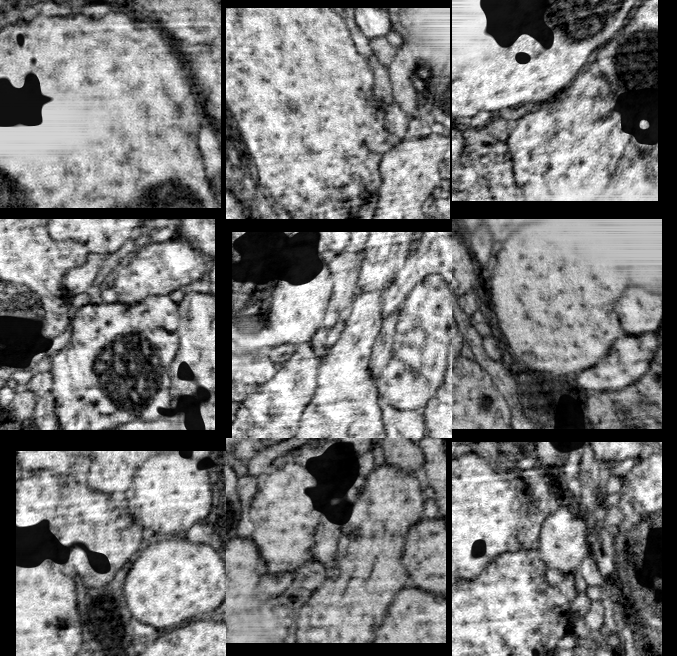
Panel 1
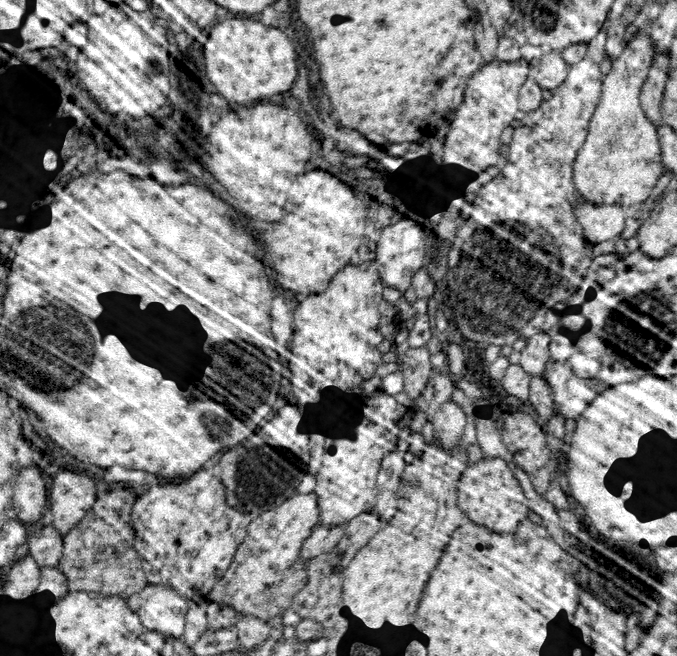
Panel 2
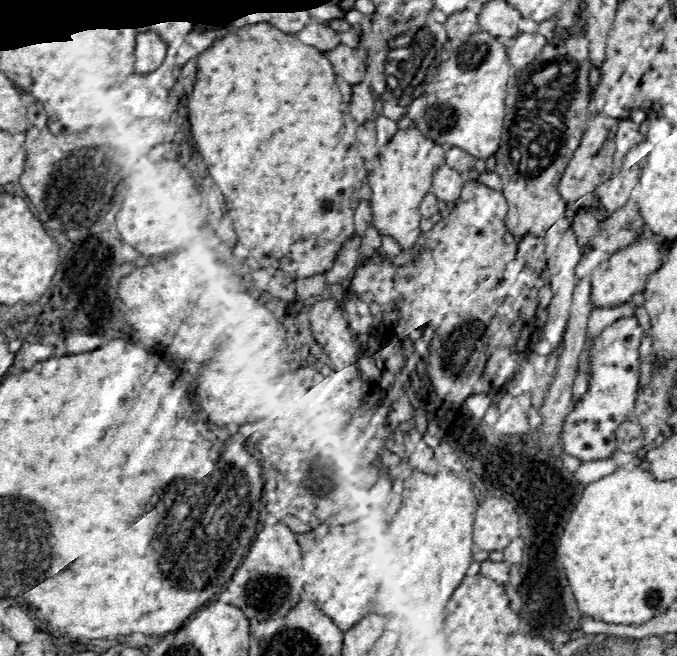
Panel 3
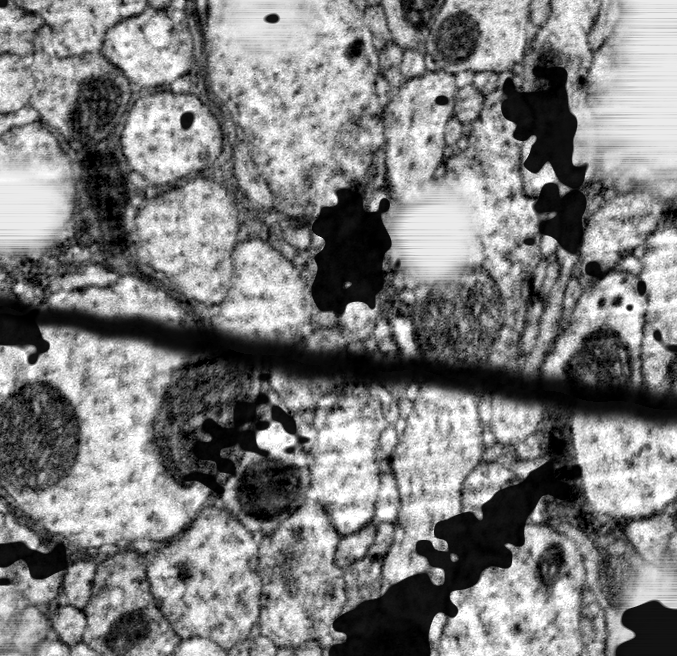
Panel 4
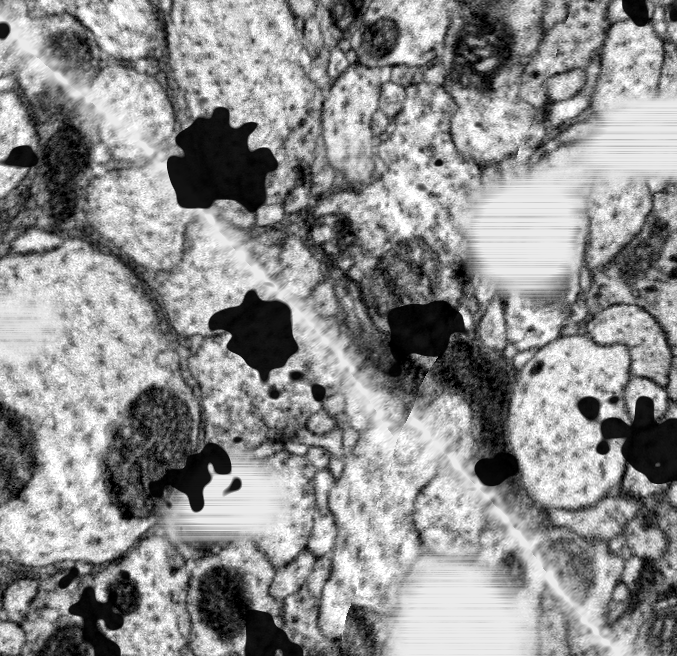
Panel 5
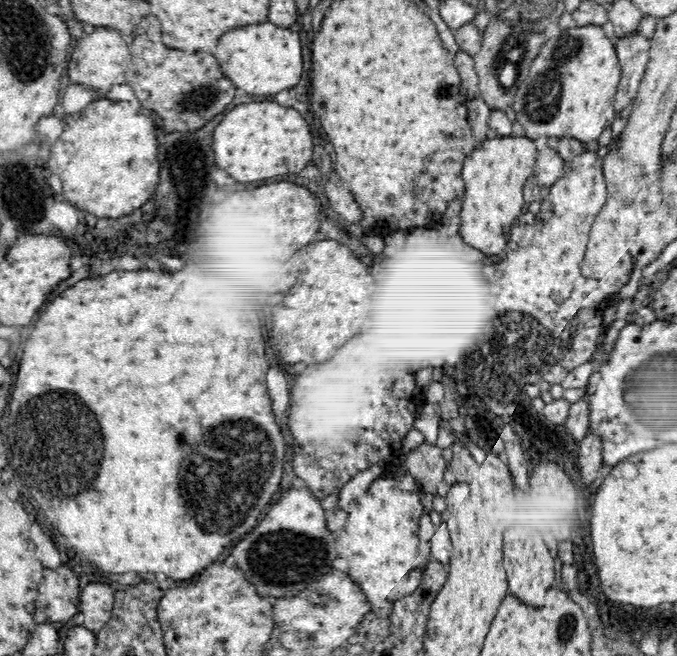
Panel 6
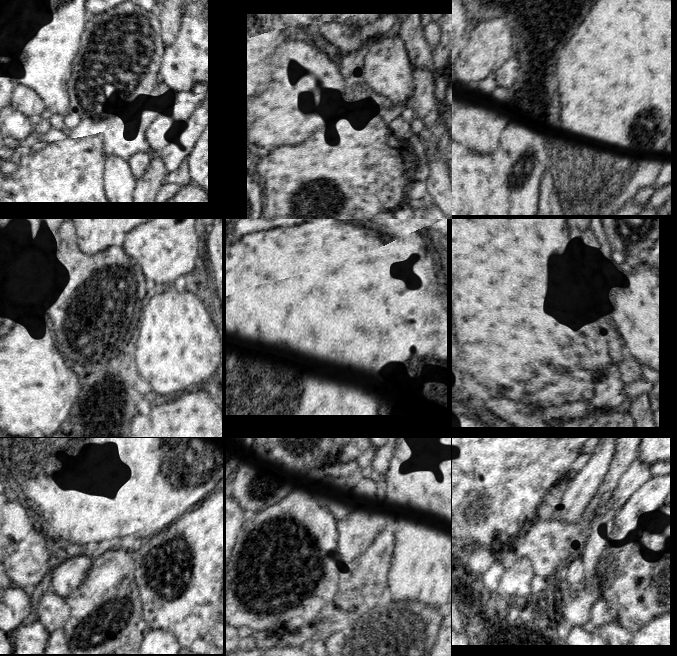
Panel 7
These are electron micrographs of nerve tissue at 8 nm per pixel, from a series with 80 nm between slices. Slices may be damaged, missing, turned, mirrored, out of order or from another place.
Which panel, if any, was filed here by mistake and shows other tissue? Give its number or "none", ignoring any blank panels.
none

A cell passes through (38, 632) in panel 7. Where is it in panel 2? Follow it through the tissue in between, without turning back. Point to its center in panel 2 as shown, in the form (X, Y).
(22, 580)

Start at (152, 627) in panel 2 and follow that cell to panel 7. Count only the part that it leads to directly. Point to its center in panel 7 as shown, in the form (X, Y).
(157, 649)

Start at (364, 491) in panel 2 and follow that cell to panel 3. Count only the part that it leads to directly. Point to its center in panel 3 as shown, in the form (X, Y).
(345, 571)

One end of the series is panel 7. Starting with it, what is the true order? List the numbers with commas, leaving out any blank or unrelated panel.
7, 3, 5, 4, 6, 1, 2

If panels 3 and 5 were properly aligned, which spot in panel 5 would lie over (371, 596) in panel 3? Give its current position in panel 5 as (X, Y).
(304, 530)

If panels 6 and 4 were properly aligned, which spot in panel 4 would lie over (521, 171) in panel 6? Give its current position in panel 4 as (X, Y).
(442, 112)

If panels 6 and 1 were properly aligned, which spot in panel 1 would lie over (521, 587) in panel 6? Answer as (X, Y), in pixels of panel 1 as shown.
(425, 586)

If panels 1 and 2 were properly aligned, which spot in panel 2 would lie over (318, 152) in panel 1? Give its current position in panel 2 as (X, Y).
(399, 68)

